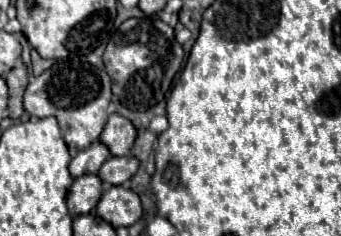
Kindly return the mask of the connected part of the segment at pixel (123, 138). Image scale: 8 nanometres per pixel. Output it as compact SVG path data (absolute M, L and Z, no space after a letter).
M111 114L99 140L109 148L113 156L127 156L133 148L135 138L137 138L137 130L131 124L131 120L127 120L121 114Z

